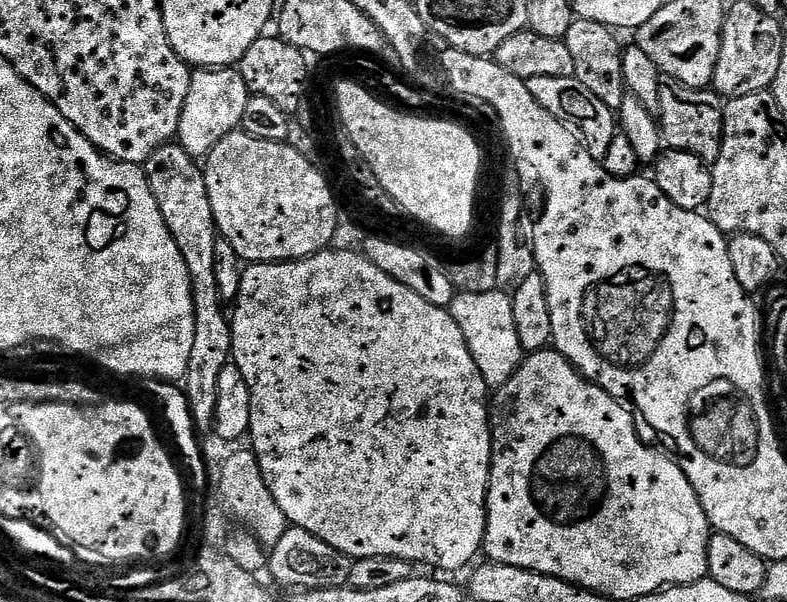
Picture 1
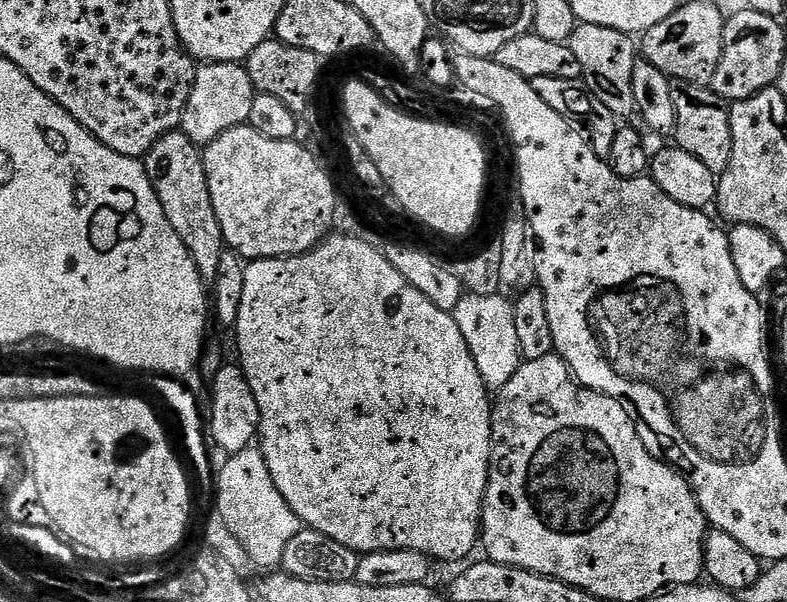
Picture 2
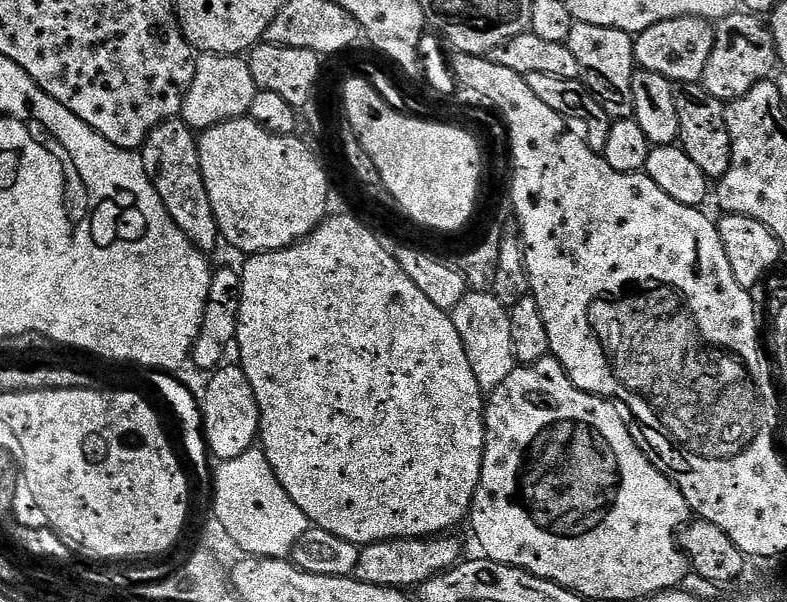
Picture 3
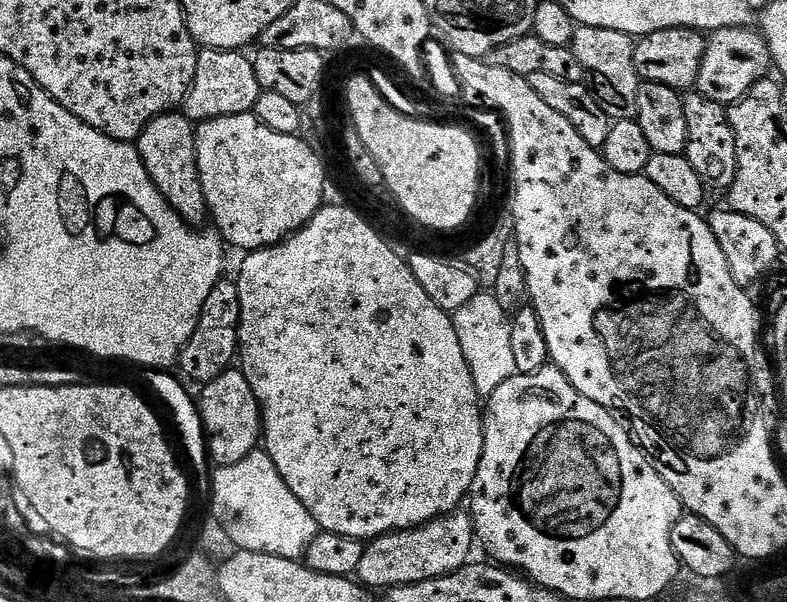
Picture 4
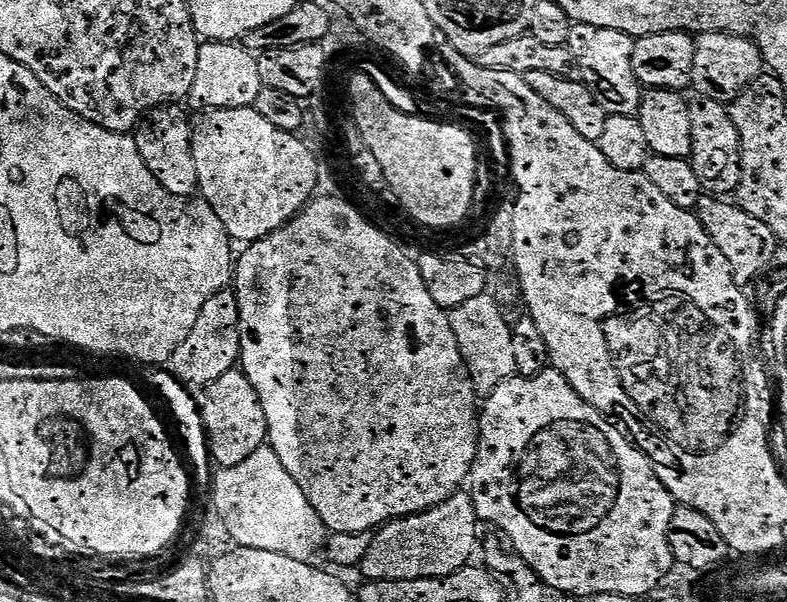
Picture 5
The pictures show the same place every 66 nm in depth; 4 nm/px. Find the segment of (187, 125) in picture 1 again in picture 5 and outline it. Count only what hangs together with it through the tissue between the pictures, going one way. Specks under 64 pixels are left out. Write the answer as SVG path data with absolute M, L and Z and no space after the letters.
M213 40L200 45L198 50L198 70L194 73L194 86L190 86L187 103L200 108L196 110L211 110L214 112L218 110L234 110L235 108L251 108L255 105L258 94L264 88L262 78L258 74L256 56L249 52L243 43Z

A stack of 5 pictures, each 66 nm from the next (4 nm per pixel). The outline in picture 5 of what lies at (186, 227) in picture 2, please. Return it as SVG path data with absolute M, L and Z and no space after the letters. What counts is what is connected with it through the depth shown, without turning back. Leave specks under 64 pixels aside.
M163 104L161 108L155 108L136 125L134 135L142 162L146 162L150 174L158 178L160 185L171 196L192 198L198 192L198 170L194 170L192 126L182 109L180 104Z

